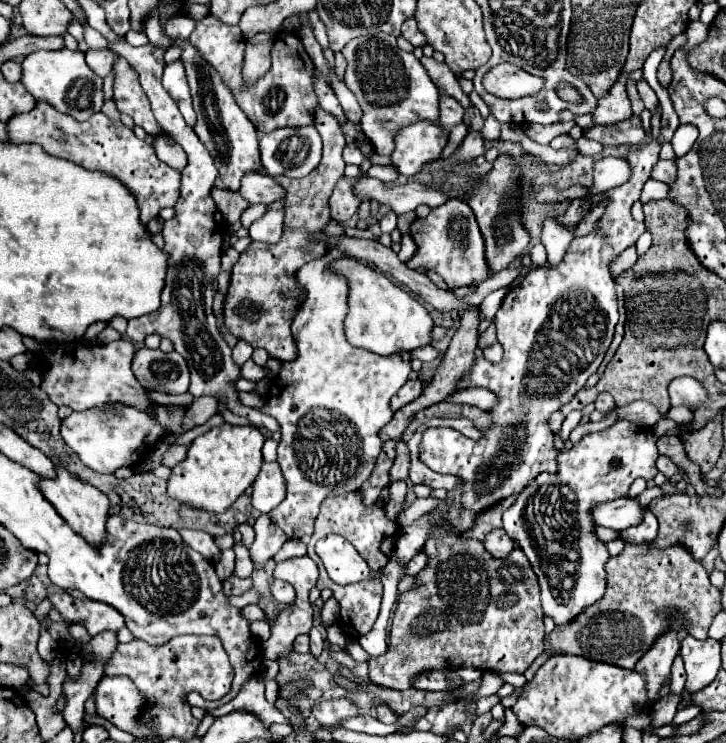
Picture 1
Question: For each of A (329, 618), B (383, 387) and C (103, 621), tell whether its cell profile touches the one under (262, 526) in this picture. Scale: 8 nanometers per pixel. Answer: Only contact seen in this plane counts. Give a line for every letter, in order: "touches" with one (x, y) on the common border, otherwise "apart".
A: apart
B: touches (278, 525)
C: apart

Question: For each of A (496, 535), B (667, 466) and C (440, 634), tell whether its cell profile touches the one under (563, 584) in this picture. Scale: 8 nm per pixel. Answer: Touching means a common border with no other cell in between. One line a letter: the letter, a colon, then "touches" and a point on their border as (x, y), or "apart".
A: touches (509, 536)
B: touches (655, 463)
C: touches (534, 574)

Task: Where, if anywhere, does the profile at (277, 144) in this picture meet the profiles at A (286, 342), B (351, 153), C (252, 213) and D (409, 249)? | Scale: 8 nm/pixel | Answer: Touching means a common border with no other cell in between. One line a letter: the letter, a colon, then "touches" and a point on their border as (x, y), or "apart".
A: touches (316, 167)
B: apart
C: apart
D: apart

